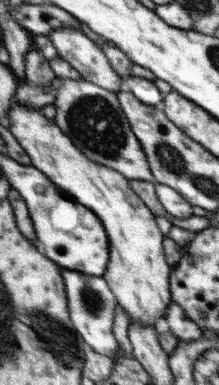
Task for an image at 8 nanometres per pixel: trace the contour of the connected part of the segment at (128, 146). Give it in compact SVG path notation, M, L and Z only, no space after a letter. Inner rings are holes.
M62 79L56 88L56 124L76 146L96 164L113 168L129 180L154 181L148 158L136 139L131 124L120 106L117 93L86 80Z

